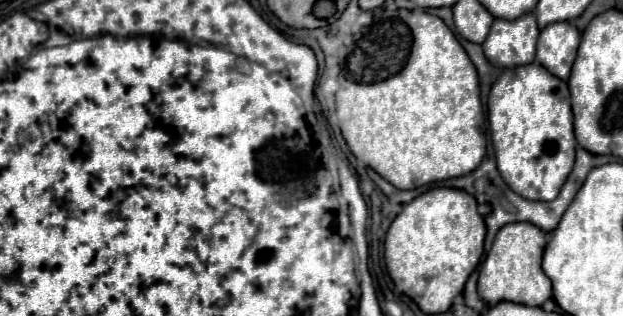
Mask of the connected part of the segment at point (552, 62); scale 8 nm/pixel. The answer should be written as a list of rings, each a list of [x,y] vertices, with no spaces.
[[[561,21],[561,25],[547,25],[539,33],[535,61],[549,69],[555,77],[567,79],[577,55],[579,37],[581,33],[571,21]]]

